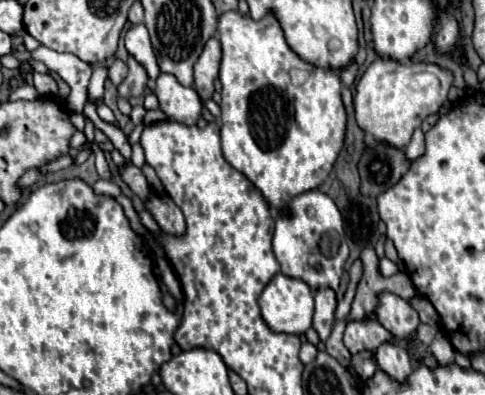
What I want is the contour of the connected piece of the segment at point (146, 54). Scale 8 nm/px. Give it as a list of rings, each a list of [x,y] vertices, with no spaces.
[[[144,25],[130,27],[126,31],[126,49],[146,69],[150,79],[156,79],[160,75],[160,67],[158,67],[158,61],[156,61],[154,49],[152,49],[148,31],[146,31]]]

